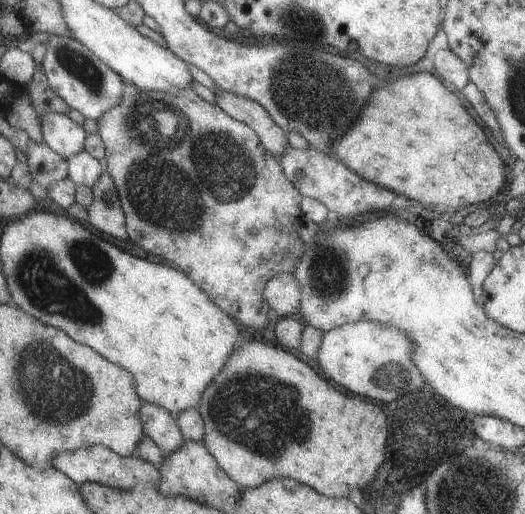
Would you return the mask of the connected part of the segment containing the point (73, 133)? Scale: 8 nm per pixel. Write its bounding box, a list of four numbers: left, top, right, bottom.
[41,112,88,160]

